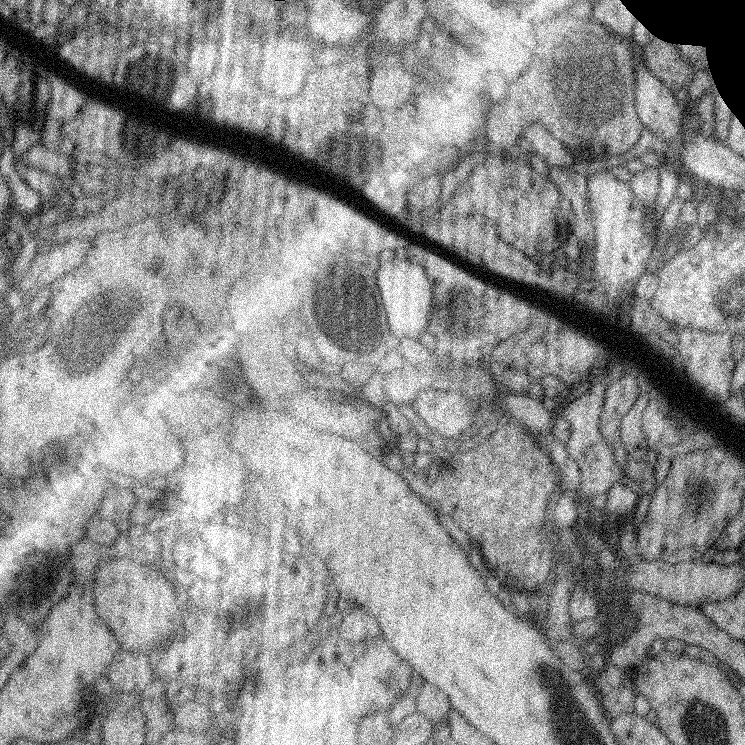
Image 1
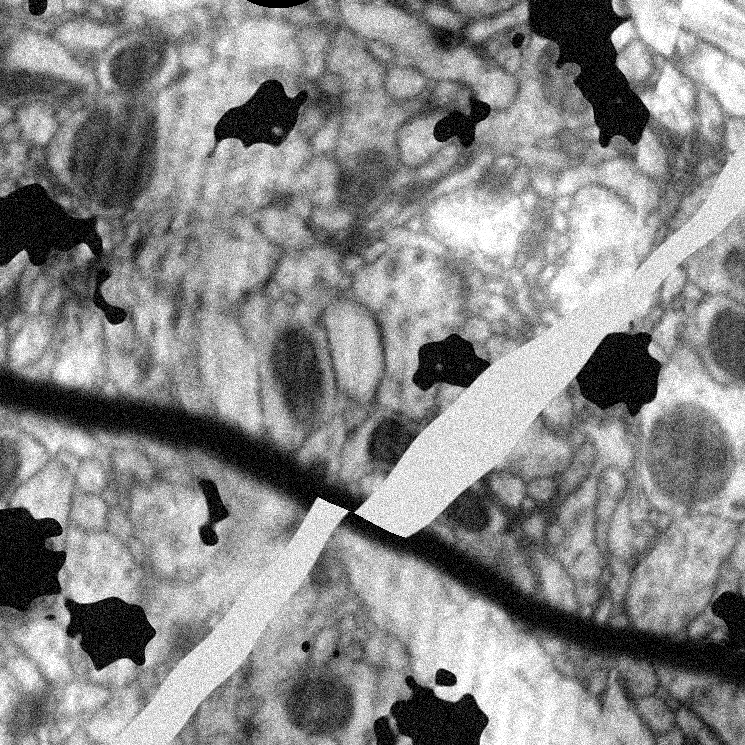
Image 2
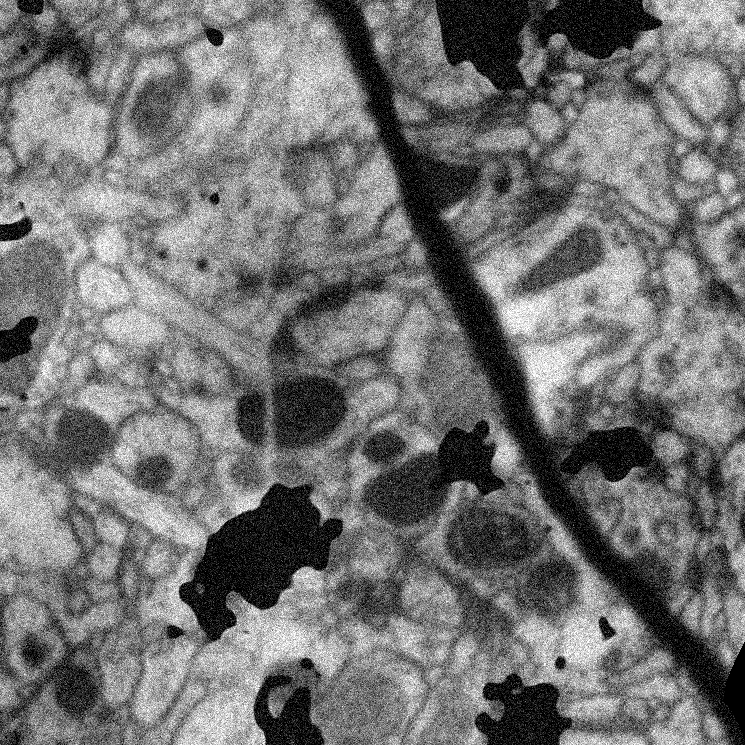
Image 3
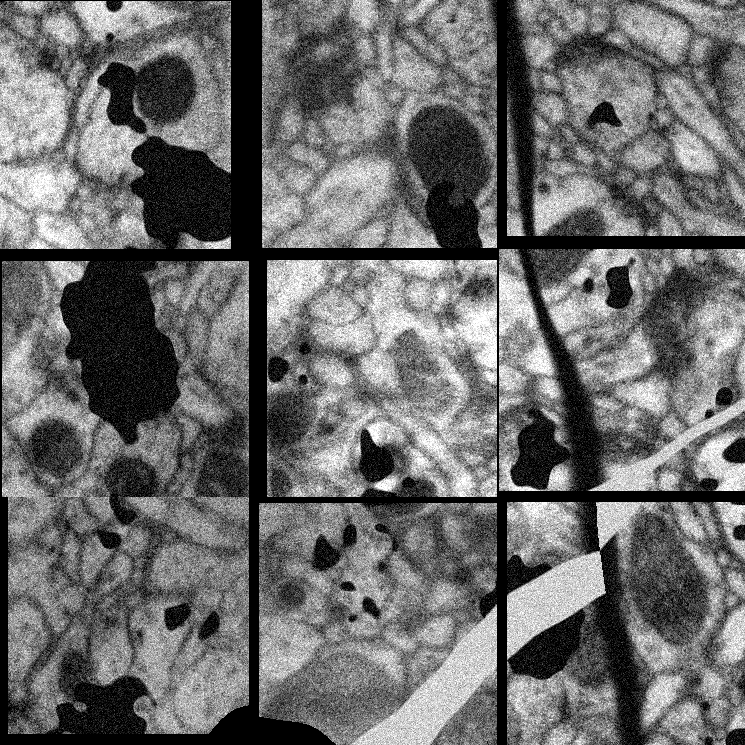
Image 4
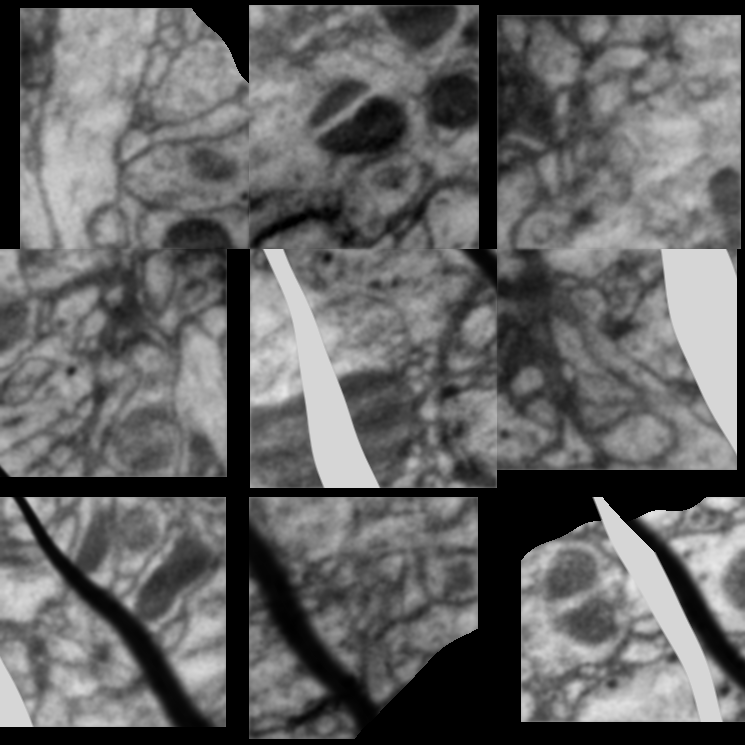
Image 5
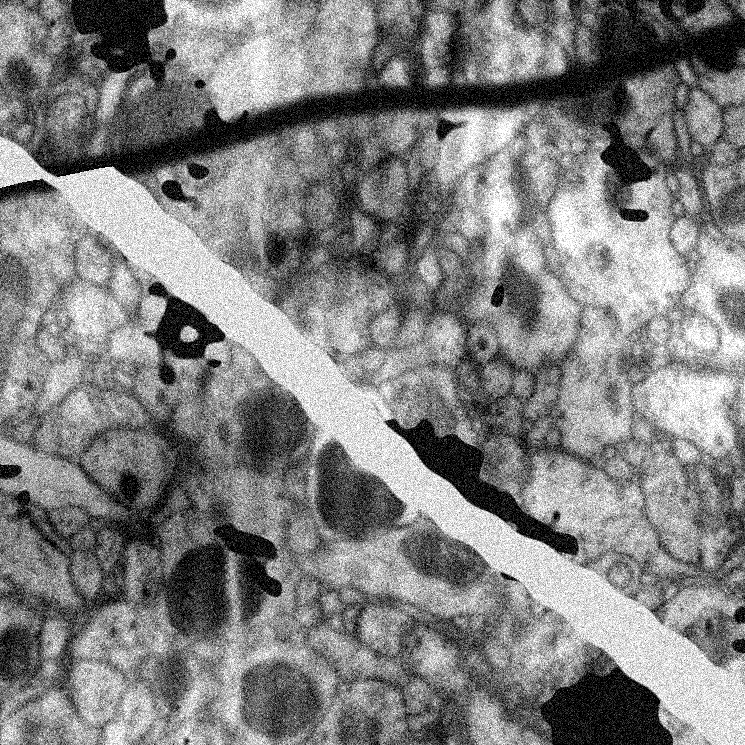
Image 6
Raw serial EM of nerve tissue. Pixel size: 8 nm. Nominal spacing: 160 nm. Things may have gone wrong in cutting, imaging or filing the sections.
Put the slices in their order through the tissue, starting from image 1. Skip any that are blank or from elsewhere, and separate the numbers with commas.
1, 2, 5, 6, 3, 4

